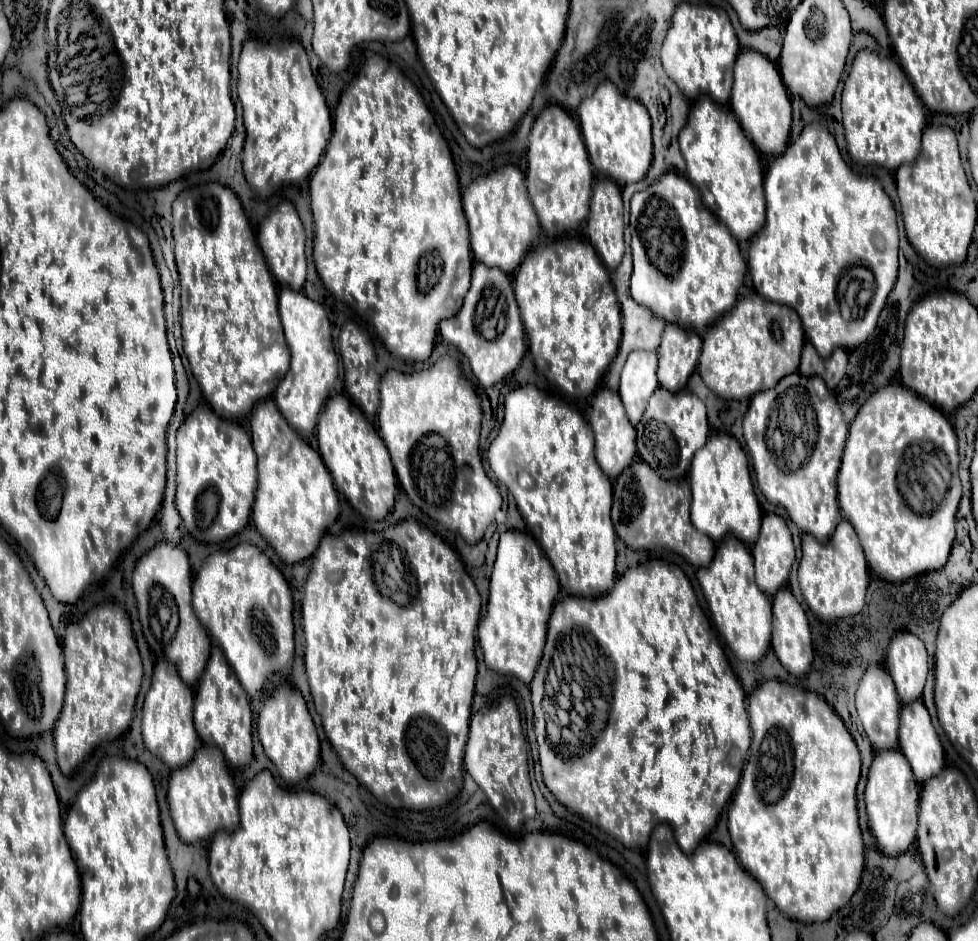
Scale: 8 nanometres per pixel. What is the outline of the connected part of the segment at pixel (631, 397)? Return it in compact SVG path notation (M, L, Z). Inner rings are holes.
M633 351L621 373L619 397L625 405L627 417L633 425L639 423L649 397L659 387L657 381L657 353Z

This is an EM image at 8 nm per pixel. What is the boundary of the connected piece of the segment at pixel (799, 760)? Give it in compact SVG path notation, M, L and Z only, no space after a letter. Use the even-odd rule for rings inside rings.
M779 679L763 681L749 695L753 743L741 783L729 804L729 835L745 871L791 919L827 921L859 887L865 855L857 817L855 789L861 773L857 743L843 719L815 691L797 689Z

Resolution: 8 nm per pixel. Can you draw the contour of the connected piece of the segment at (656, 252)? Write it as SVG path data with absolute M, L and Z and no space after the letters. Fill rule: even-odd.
M669 171L647 189L635 193L631 199L631 237L631 295L637 303L649 307L661 319L669 323L683 323L683 327L695 327L695 331L701 331L735 305L747 263L739 253L735 237L703 205L699 189L689 179Z

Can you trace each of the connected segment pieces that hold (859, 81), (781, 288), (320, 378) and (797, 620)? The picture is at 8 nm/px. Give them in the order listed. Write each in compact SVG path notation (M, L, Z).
M861 49L845 81L841 109L847 151L855 163L877 163L895 171L899 165L917 159L925 127L925 107L895 59L881 57L871 49Z
M809 123L783 155L777 155L765 175L767 223L751 239L749 271L753 285L765 299L787 303L799 311L807 339L819 355L827 357L835 347L857 347L875 331L881 309L897 279L899 237L893 201L873 175L857 175L843 161L835 137L827 127Z
M291 287L279 291L279 315L291 351L291 367L277 385L275 403L291 427L295 427L299 435L309 437L315 431L317 415L337 379L337 355L333 351L331 325L321 303L311 301L301 291L291 291Z
M783 587L773 595L773 639L771 639L771 647L777 653L781 665L787 671L791 671L793 675L805 675L809 671L811 661L813 661L809 621L807 621L803 607L799 605L799 601L795 599L795 595L791 593L789 587Z

